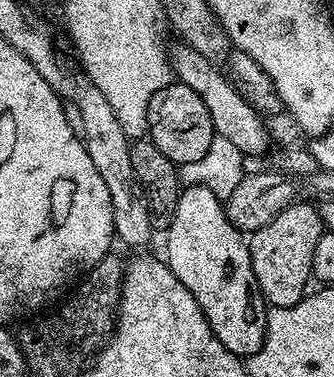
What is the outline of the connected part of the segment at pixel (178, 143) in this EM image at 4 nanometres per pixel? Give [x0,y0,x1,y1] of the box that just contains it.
[146,80,216,167]

